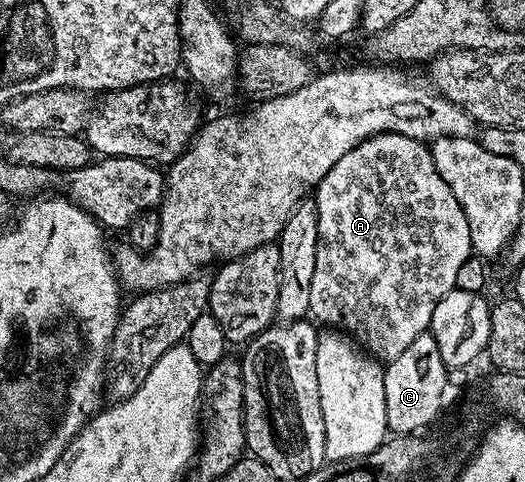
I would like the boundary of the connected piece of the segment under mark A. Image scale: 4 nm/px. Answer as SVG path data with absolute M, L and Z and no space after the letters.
M381 132L379 135L373 135L359 146L355 146L354 150L349 150L317 184L313 199L319 214L319 236L315 254L315 271L311 283L311 300L309 300L310 317L324 327L351 335L354 341L369 352L374 359L385 364L394 361L400 354L403 354L404 350L407 350L419 334L428 331L435 306L456 287L455 279L460 267L473 254L470 226L467 224L466 214L463 213L451 188L435 169L430 147L424 141L407 138L406 135L397 135L394 132Z

